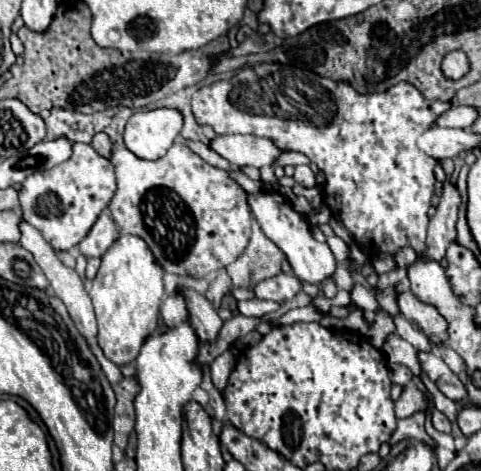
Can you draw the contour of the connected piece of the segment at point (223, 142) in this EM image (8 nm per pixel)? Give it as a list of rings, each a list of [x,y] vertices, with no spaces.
[[[215,136],[209,148],[235,166],[271,166],[281,150],[269,138],[257,136]]]

